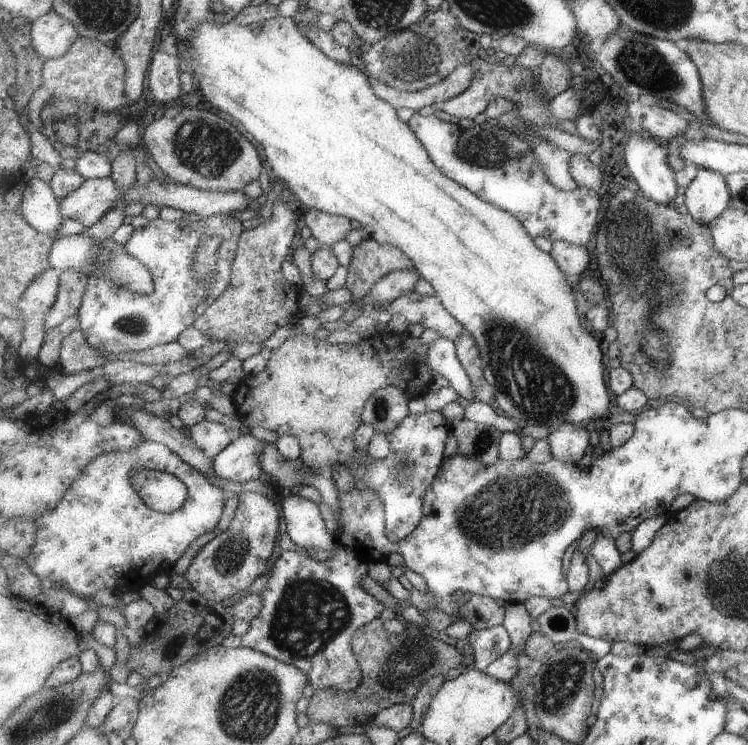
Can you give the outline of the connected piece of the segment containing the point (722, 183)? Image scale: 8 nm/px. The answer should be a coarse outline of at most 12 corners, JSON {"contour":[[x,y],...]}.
{"contour":[[700,169],[684,194],[704,225],[731,206],[726,177]]}

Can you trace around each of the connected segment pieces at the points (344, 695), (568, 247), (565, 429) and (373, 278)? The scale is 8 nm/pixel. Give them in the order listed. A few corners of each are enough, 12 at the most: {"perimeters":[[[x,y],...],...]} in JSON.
{"perimeters":[[[380,619],[352,644],[356,691],[316,690],[310,722],[366,727],[411,705],[426,680],[463,664],[461,650]],[[557,240],[551,249],[568,278],[591,264],[587,248]],[[567,423],[547,439],[555,459],[577,463],[589,448],[585,426]],[[366,238],[353,248],[346,287],[359,300],[395,271],[413,270],[402,249]]]}

